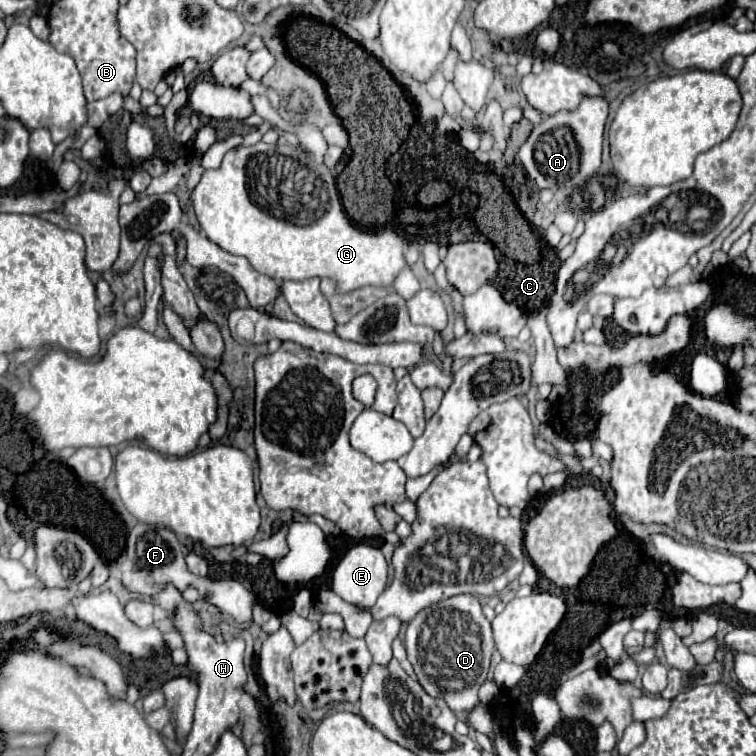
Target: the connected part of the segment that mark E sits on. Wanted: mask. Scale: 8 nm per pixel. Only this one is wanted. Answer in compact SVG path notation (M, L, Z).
M358 543L352 545L334 565L332 569L332 591L342 597L346 603L352 605L362 605L362 607L372 607L378 599L378 595L384 591L388 581L388 563L384 559L384 555L380 553L380 549L366 545L366 543Z

